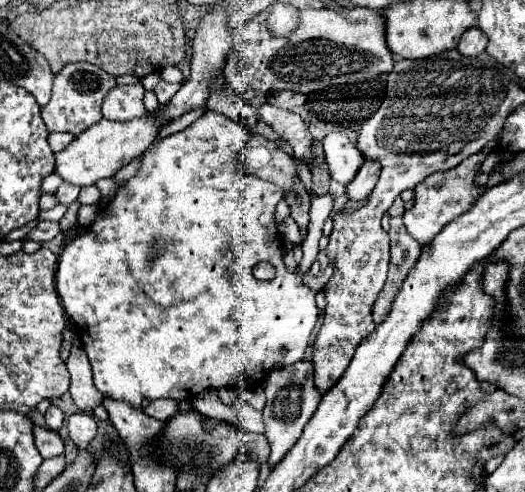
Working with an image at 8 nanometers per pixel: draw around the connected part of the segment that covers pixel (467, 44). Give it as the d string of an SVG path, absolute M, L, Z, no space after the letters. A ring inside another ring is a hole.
M471 26L469 32L465 32L459 40L459 46L457 50L463 54L463 56L479 56L487 46L487 36L481 32L479 26Z

